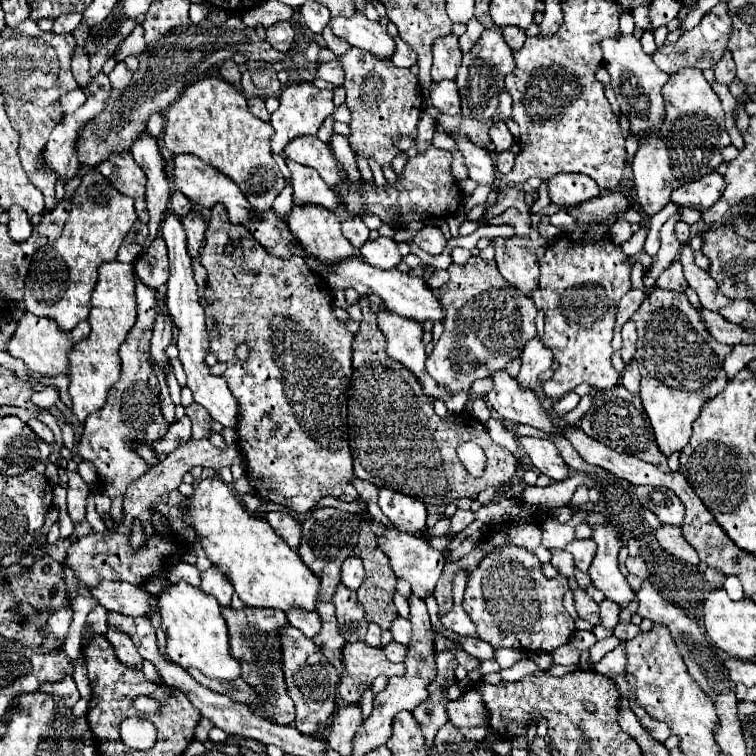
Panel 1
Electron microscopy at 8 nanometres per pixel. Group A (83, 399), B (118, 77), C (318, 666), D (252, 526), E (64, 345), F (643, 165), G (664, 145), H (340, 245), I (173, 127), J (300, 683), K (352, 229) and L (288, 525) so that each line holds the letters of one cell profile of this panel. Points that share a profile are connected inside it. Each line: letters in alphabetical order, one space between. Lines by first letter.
A
B
C J
D
E
F G
H
I
K
L

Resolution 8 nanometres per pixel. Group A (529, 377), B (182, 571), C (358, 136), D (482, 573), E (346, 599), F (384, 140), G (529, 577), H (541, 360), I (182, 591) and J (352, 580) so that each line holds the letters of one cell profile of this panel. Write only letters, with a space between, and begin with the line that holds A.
A H
B
C F
D G
E
I
J

